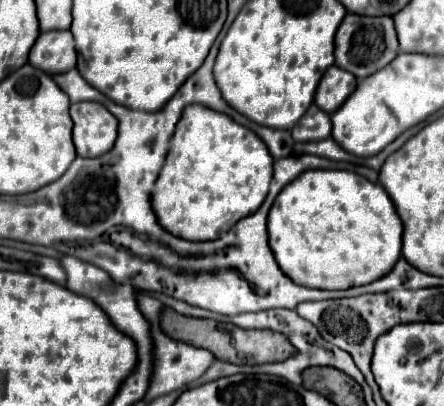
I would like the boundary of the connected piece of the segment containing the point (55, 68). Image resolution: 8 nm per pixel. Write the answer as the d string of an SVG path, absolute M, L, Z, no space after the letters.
M42 32L30 50L28 62L46 74L64 74L70 68L76 68L76 48L72 32Z

